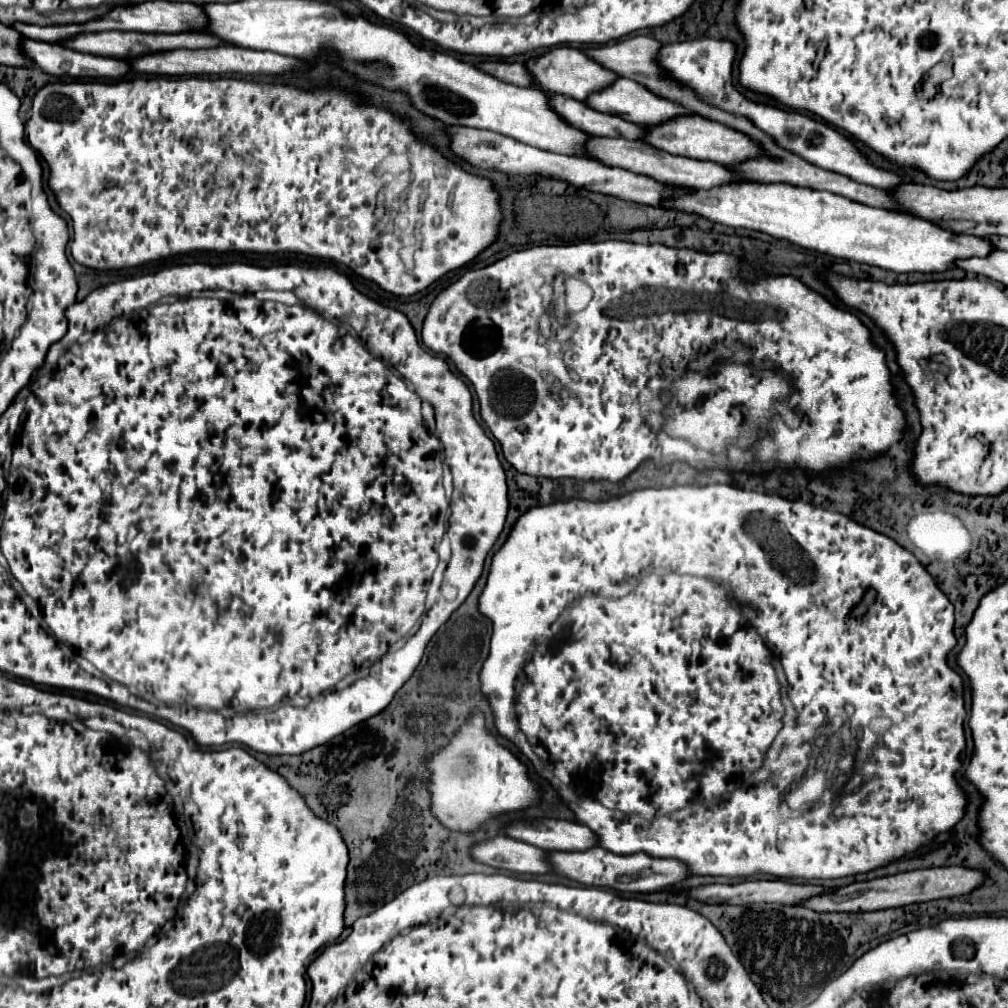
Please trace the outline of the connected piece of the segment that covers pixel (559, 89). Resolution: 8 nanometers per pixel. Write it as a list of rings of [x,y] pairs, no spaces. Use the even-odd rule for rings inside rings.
[[[559,47],[559,49],[553,49],[553,51],[549,51],[543,57],[529,59],[525,65],[533,73],[535,81],[541,87],[549,89],[551,93],[561,93],[561,95],[573,97],[577,101],[585,101],[589,95],[607,89],[609,85],[613,85],[613,81],[619,79],[617,73],[613,73],[611,69],[605,69],[603,65],[597,65],[597,61],[593,61],[581,49],[575,49],[575,47]]]

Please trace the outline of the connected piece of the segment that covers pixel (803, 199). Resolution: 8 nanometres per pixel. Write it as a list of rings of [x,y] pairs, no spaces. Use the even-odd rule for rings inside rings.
[[[733,183],[709,191],[681,193],[677,199],[663,201],[665,209],[697,213],[709,221],[727,227],[745,227],[785,239],[805,249],[827,253],[839,259],[855,259],[865,265],[877,265],[895,273],[935,273],[947,271],[959,259],[987,257],[993,251],[989,239],[955,235],[937,223],[879,207],[869,207],[847,197],[793,187],[785,183]]]

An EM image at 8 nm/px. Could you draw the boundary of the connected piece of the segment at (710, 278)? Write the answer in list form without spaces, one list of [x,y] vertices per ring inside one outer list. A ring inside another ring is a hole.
[[[582,241],[582,242],[581,242],[581,243],[577,243],[577,244],[571,244],[571,245],[560,245],[560,246],[547,246],[547,245],[540,245],[540,246],[532,246],[532,247],[531,247],[531,249],[523,249],[523,251],[515,251],[515,253],[511,253],[511,255],[507,255],[507,257],[505,257],[505,259],[501,259],[501,261],[497,261],[497,263],[493,263],[493,265],[489,265],[489,267],[483,267],[483,269],[469,269],[469,271],[467,271],[467,273],[465,273],[465,275],[463,275],[463,277],[461,277],[461,279],[459,279],[459,281],[457,281],[457,283],[453,283],[453,285],[449,285],[449,287],[447,287],[447,289],[445,289],[445,291],[443,291],[443,293],[439,293],[439,295],[437,295],[437,297],[435,297],[435,301],[433,301],[433,305],[431,305],[431,309],[429,309],[429,313],[427,313],[427,317],[425,317],[425,321],[423,321],[423,333],[421,333],[421,335],[423,335],[423,343],[425,343],[425,347],[429,347],[429,349],[431,349],[431,351],[435,351],[435,353],[443,353],[443,355],[447,355],[447,357],[449,357],[449,359],[451,359],[451,361],[453,361],[453,363],[455,363],[455,367],[457,367],[457,369],[459,369],[459,373],[463,373],[463,375],[465,375],[465,377],[467,377],[467,379],[469,379],[469,381],[471,381],[471,383],[473,383],[473,387],[475,387],[475,393],[477,393],[477,397],[479,397],[479,405],[481,405],[481,419],[483,419],[483,421],[485,421],[485,425],[487,425],[487,427],[489,427],[489,431],[491,431],[491,433],[493,433],[493,437],[495,437],[495,439],[497,439],[497,441],[499,441],[499,443],[501,443],[501,449],[503,449],[503,455],[505,455],[505,459],[507,459],[507,461],[509,461],[509,463],[511,463],[511,465],[513,465],[513,467],[515,467],[515,469],[517,469],[517,471],[519,471],[519,473],[527,473],[527,475],[535,475],[535,477],[549,477],[549,479],[559,479],[559,477],[573,477],[573,479],[583,479],[583,481],[589,481],[589,479],[609,479],[609,481],[621,481],[621,479],[625,479],[625,477],[627,477],[627,475],[629,475],[629,473],[631,473],[631,471],[635,471],[635,469],[637,469],[637,467],[639,467],[639,465],[641,465],[641,463],[643,463],[643,461],[646,461],[646,460],[652,460],[652,462],[653,462],[653,463],[654,463],[654,464],[656,464],[656,465],[657,465],[657,466],[659,466],[659,467],[664,467],[664,466],[665,466],[665,465],[669,465],[669,464],[671,464],[671,463],[673,463],[673,462],[675,462],[675,461],[684,461],[684,462],[688,462],[688,463],[690,463],[690,464],[692,464],[692,465],[693,465],[693,467],[695,467],[695,468],[696,468],[696,469],[698,469],[698,470],[700,470],[700,469],[701,469],[701,470],[702,470],[702,469],[705,469],[705,468],[706,468],[706,469],[712,469],[712,468],[718,468],[718,469],[722,469],[722,470],[726,470],[726,469],[728,469],[728,470],[731,470],[731,469],[732,469],[732,471],[747,471],[747,472],[748,472],[748,473],[751,473],[751,474],[760,474],[760,473],[762,473],[762,472],[764,472],[764,471],[767,471],[767,469],[771,469],[771,468],[772,468],[772,467],[775,467],[775,466],[782,466],[782,467],[790,467],[790,466],[793,466],[793,465],[796,465],[796,466],[798,466],[798,467],[799,467],[799,468],[801,468],[801,469],[805,469],[805,471],[807,471],[807,473],[809,473],[809,475],[817,475],[817,473],[821,473],[821,471],[825,471],[825,469],[833,469],[833,467],[845,467],[845,465],[849,465],[849,463],[851,463],[851,461],[855,461],[855,459],[871,459],[871,457],[875,457],[875,455],[877,455],[877,453],[883,453],[883,451],[887,451],[887,449],[889,449],[889,447],[891,447],[891,445],[895,445],[895,443],[897,443],[897,441],[899,441],[899,439],[901,439],[901,435],[903,435],[903,429],[905,429],[905,415],[903,415],[903,411],[901,411],[901,409],[899,409],[899,407],[897,407],[897,399],[895,399],[895,397],[893,397],[893,387],[891,387],[891,381],[889,381],[889,383],[887,383],[887,375],[889,375],[889,379],[891,379],[891,373],[889,373],[889,369],[887,369],[887,365],[885,365],[885,353],[883,353],[883,351],[881,351],[881,349],[879,349],[879,347],[875,347],[875,345],[873,345],[873,343],[871,343],[871,339],[869,339],[869,337],[871,337],[871,335],[869,335],[869,329],[867,329],[867,327],[865,327],[865,325],[863,325],[863,323],[861,323],[861,321],[859,321],[859,319],[857,319],[857,317],[855,317],[855,315],[851,315],[851,313],[847,313],[847,311],[843,311],[843,309],[837,309],[837,307],[835,307],[835,305],[831,305],[831,303],[829,303],[829,301],[827,301],[827,299],[825,299],[825,297],[823,297],[823,295],[819,295],[819,293],[815,293],[815,291],[811,291],[811,289],[809,289],[809,287],[807,287],[807,285],[803,285],[803,283],[801,283],[801,281],[797,281],[797,279],[793,279],[793,277],[763,277],[763,279],[757,279],[757,281],[755,281],[755,283],[747,283],[747,281],[743,281],[743,279],[741,279],[741,277],[735,277],[735,267],[737,267],[737,263],[739,263],[739,259],[737,259],[737,257],[733,257],[733,255],[727,255],[727,253],[713,253],[713,255],[707,255],[707,253],[697,253],[697,251],[691,251],[691,249],[673,249],[673,247],[665,247],[665,245],[659,245],[659,243],[655,243],[655,245],[639,245],[639,243],[627,243],[627,241],[601,241],[601,242],[590,242],[590,241]],[[541,265],[549,265],[549,267],[555,267],[555,269],[561,269],[561,271],[565,271],[565,273],[567,273],[567,275],[571,275],[571,277],[575,277],[575,279],[581,279],[581,281],[585,281],[585,283],[587,283],[587,285],[591,285],[591,289],[593,289],[593,299],[591,299],[591,303],[589,303],[589,307],[587,307],[587,309],[585,309],[585,311],[581,311],[581,313],[579,313],[579,315],[575,315],[575,319],[577,319],[577,321],[579,321],[579,327],[577,327],[577,331],[575,331],[575,333],[573,333],[573,337],[571,337],[571,339],[567,339],[567,341],[565,341],[565,343],[559,343],[559,341],[557,341],[557,339],[555,339],[555,333],[551,333],[551,323],[549,323],[549,309],[547,309],[547,307],[545,307],[545,305],[543,305],[543,301],[541,301],[541,295],[539,295],[539,287],[541,287],[541,285],[543,285],[543,281],[545,281],[545,279],[543,279],[543,277],[541,277],[541,275],[539,275],[539,273],[537,273],[537,267],[541,267]],[[521,303],[531,303],[531,305],[533,305],[533,307],[531,307],[531,309],[533,309],[533,313],[531,313],[531,315],[529,315],[529,313],[523,313],[523,307],[521,307]],[[617,323],[619,323],[619,327],[621,327],[621,333],[619,333],[619,337],[617,337],[617,339],[615,339],[615,341],[613,341],[613,343],[611,343],[611,345],[605,345],[605,339],[607,339],[607,333],[609,333],[609,329],[611,329],[611,327],[613,327],[613,325],[617,325]],[[721,341],[723,341],[723,345],[725,345],[725,347],[733,347],[733,345],[735,345],[735,343],[745,343],[745,345],[747,345],[747,347],[749,347],[749,352],[750,352],[750,353],[751,353],[751,359],[752,359],[752,361],[765,361],[765,362],[770,362],[770,363],[771,363],[771,364],[773,364],[773,365],[777,365],[777,367],[779,367],[779,369],[780,369],[780,370],[781,370],[781,371],[782,371],[782,372],[783,372],[783,374],[784,374],[784,372],[785,372],[785,373],[789,373],[789,378],[790,378],[790,381],[791,381],[791,382],[792,382],[792,380],[793,380],[793,385],[791,385],[791,383],[789,383],[789,381],[785,381],[785,379],[783,379],[783,377],[781,377],[781,373],[777,373],[777,371],[769,371],[769,373],[767,373],[767,371],[761,371],[761,369],[757,369],[757,367],[753,367],[753,365],[735,365],[735,363],[729,363],[729,361],[725,361],[725,365],[721,365],[721,369],[719,369],[719,373],[715,373],[715,375],[709,375],[709,377],[707,377],[707,375],[703,375],[703,373],[697,373],[697,371],[691,371],[691,369],[687,369],[687,371],[685,371],[685,373],[681,373],[681,375],[679,375],[679,377],[677,377],[677,379],[675,379],[675,389],[677,389],[677,391],[675,391],[675,395],[673,395],[673,397],[671,397],[671,395],[669,395],[669,399],[667,399],[667,427],[663,427],[663,429],[665,429],[665,431],[667,431],[667,433],[669,433],[669,435],[675,435],[675,437],[671,437],[671,436],[669,436],[669,435],[667,435],[667,434],[666,434],[666,433],[664,433],[664,432],[663,432],[663,431],[660,431],[660,430],[657,430],[657,429],[655,429],[655,428],[652,428],[652,427],[650,427],[650,426],[649,426],[649,425],[648,425],[648,424],[647,424],[647,419],[645,419],[645,415],[643,415],[643,413],[642,413],[642,412],[641,412],[641,409],[640,409],[640,404],[639,404],[639,399],[637,399],[637,395],[639,395],[639,393],[641,393],[641,391],[643,391],[643,389],[645,389],[645,387],[647,387],[647,381],[649,381],[649,377],[657,377],[657,375],[663,375],[663,373],[661,373],[661,363],[665,363],[665,365],[667,365],[667,367],[671,367],[671,369],[677,369],[677,371],[681,371],[681,370],[684,370],[684,368],[685,368],[685,361],[689,361],[689,362],[688,362],[688,363],[687,363],[687,366],[688,366],[688,367],[690,367],[690,368],[693,368],[693,369],[695,369],[695,370],[698,370],[698,371],[699,371],[699,370],[700,370],[700,365],[701,365],[701,356],[703,356],[703,355],[704,355],[704,354],[707,354],[707,353],[708,353],[708,352],[709,352],[709,351],[711,351],[711,349],[713,349],[713,347],[715,347],[715,345],[717,345],[717,343],[721,343]],[[793,387],[795,387],[795,393],[793,393],[793,394],[792,394],[792,395],[791,395],[791,396],[790,396],[790,397],[788,397],[788,398],[786,398],[786,399],[785,399],[785,400],[784,400],[784,401],[777,401],[777,403],[775,403],[775,397],[787,397],[787,395],[789,395],[789,393],[791,393],[791,391],[793,391]],[[773,403],[775,403],[775,409],[776,409],[776,410],[777,410],[777,413],[778,413],[778,415],[777,415],[777,416],[776,416],[776,417],[774,417],[774,418],[773,418],[773,419],[774,419],[774,420],[772,420],[772,421],[771,421],[771,430],[770,430],[770,431],[769,431],[769,432],[770,432],[770,436],[768,436],[768,437],[767,437],[767,435],[765,435],[765,437],[763,437],[763,439],[761,439],[761,435],[763,435],[763,427],[767,427],[767,425],[769,425],[769,421],[767,421],[767,417],[769,417],[769,415],[771,415],[771,407],[773,407]],[[679,437],[685,437],[685,439],[689,439],[689,441],[691,441],[691,443],[695,443],[695,445],[697,445],[697,447],[703,447],[703,449],[707,449],[707,451],[711,451],[711,453],[721,453],[721,451],[723,451],[723,449],[725,449],[725,443],[739,443],[739,445],[741,445],[741,447],[747,447],[747,449],[741,449],[741,447],[739,447],[739,445],[731,445],[731,446],[728,446],[728,447],[727,447],[727,449],[725,449],[725,453],[723,453],[723,455],[717,455],[717,457],[715,457],[715,456],[713,456],[713,455],[712,455],[712,454],[711,454],[711,453],[707,453],[707,451],[703,451],[703,449],[699,449],[699,448],[696,448],[696,447],[695,447],[695,446],[694,446],[694,445],[692,445],[692,444],[691,444],[691,443],[689,443],[689,442],[688,442],[688,441],[686,441],[686,440],[685,440],[685,439],[683,439],[683,438],[679,438]]]

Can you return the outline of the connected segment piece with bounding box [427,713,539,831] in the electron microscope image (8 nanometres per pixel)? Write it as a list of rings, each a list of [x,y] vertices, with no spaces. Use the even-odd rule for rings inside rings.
[[[481,713],[473,715],[473,719],[455,733],[449,747],[433,755],[427,765],[433,767],[433,813],[453,831],[475,831],[479,823],[489,817],[519,811],[539,801],[539,787],[527,777],[525,765],[487,733]]]

